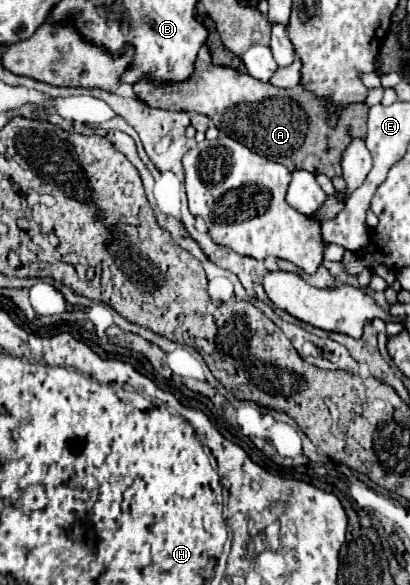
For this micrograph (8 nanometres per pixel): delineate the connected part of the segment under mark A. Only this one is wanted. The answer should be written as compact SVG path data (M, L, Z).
M204 46L196 58L196 76L184 84L156 88L150 80L134 84L136 96L154 108L200 112L232 140L248 146L252 152L284 164L290 172L308 170L322 172L328 178L342 176L342 156L354 138L366 140L368 106L352 104L338 116L330 118L324 112L324 100L312 96L300 84L292 90L280 90L268 82L260 82L250 74L240 74L234 68L212 64L210 52Z

